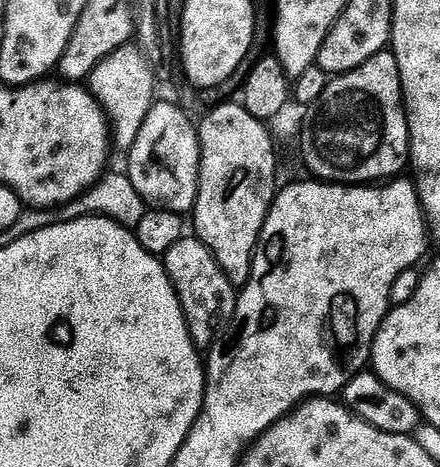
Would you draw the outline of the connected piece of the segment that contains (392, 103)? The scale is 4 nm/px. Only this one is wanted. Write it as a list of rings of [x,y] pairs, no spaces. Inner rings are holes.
[[[349,88],[335,92],[327,98],[328,90],[312,105],[319,116],[304,117],[307,130],[299,130],[299,148],[307,148],[304,167],[309,167],[308,175],[321,182],[331,184],[348,184],[350,186],[367,186],[374,182],[389,182],[400,177],[406,171],[409,159],[409,119],[405,116],[405,101],[401,92],[393,94],[371,94],[361,88]]]

